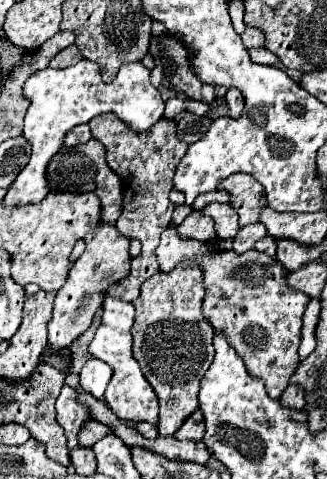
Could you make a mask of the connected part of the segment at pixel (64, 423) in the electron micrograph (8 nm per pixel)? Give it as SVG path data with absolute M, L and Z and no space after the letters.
M64 386L58 400L56 400L56 420L64 428L68 448L76 448L78 428L88 420L88 410L76 402L76 392L70 386Z

